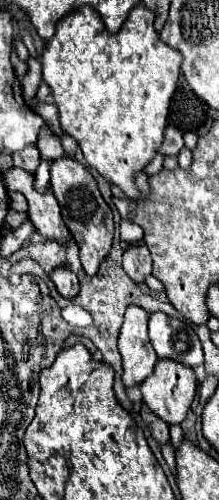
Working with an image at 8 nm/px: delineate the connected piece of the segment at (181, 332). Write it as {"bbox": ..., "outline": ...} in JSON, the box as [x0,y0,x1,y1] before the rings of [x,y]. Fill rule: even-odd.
{"bbox":[149,313,203,367],"outline":[[[153,313],[149,317],[149,339],[159,359],[171,359],[187,367],[203,363],[201,341],[185,321],[167,317],[165,313]]]}

